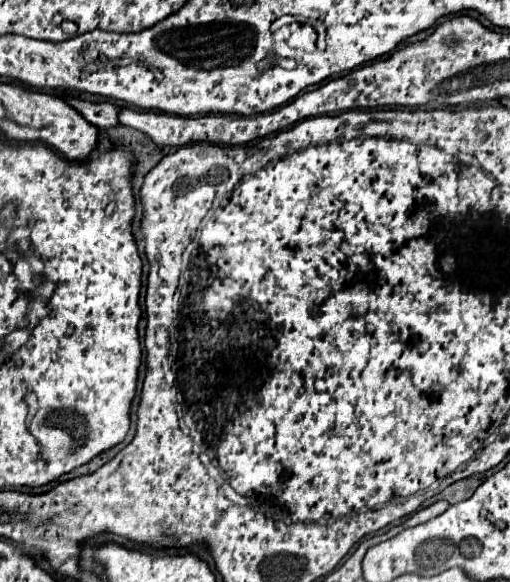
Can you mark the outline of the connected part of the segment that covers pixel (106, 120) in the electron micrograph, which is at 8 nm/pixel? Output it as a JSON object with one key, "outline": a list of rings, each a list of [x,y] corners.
{"outline":[[[63,97],[75,111],[79,111],[91,125],[99,127],[99,129],[111,129],[117,127],[117,113],[121,107],[113,105],[113,103],[89,103],[89,101],[81,101],[77,97]]]}

